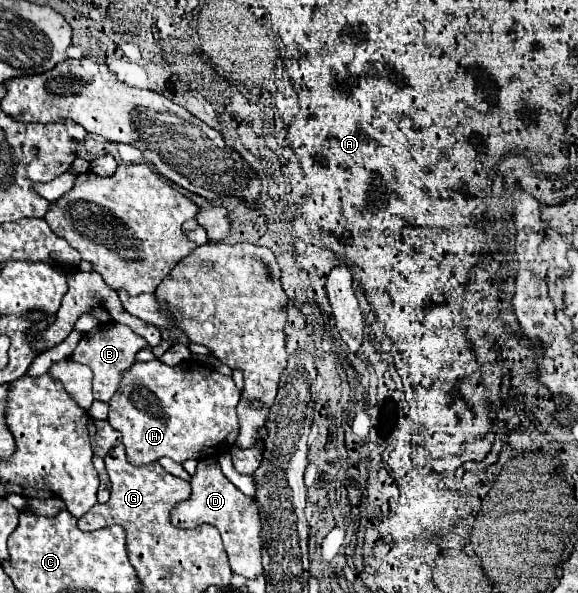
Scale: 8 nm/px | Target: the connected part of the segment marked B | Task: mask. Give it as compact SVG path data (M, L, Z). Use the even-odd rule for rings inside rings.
M109 321L109 323L101 323L93 331L85 333L81 337L79 345L75 347L75 351L71 353L71 359L87 365L93 371L93 397L99 401L109 401L119 387L123 371L127 371L133 365L137 351L143 349L145 345L147 345L147 341L143 337L139 337L137 333L133 333L129 327Z

